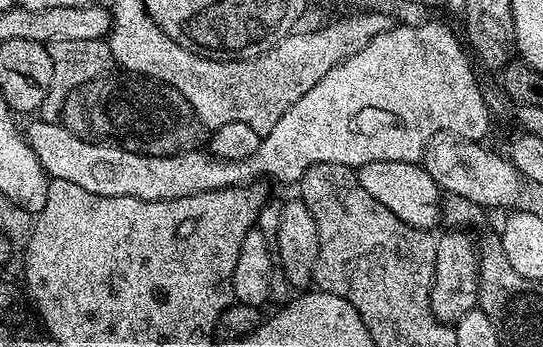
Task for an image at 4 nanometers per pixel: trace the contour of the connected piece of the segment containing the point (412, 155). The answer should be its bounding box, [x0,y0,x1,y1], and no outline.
[24,20,491,200]

